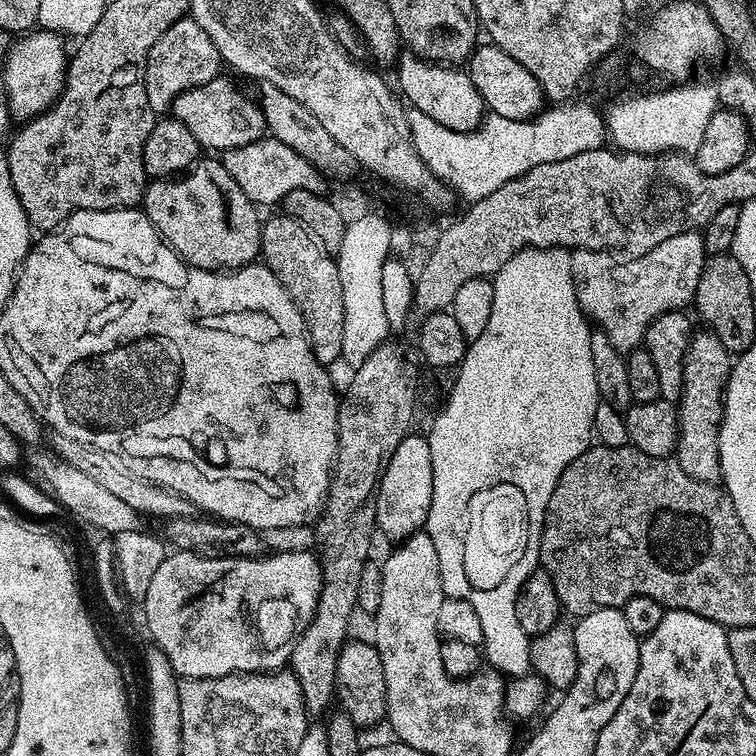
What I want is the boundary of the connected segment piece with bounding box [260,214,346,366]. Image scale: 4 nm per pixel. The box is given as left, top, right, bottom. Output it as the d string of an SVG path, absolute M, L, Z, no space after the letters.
M277 214L263 221L260 230L260 256L269 273L276 277L276 283L281 284L285 292L290 294L294 307L300 312L301 321L308 331L311 356L318 358L318 362L325 366L342 357L342 326L346 322L346 310L342 302L342 278L335 255L324 249L322 242L318 242L318 238L314 238L314 234L310 234L310 230L302 226L302 222L294 222L294 218Z

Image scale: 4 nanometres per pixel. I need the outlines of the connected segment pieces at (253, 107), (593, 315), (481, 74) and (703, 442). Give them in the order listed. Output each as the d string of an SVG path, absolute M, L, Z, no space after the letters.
M218 75L194 90L186 90L176 96L170 109L171 115L194 134L201 149L217 148L217 153L220 154L230 148L246 146L259 140L266 132L259 103L253 97L251 100L234 81L227 80L226 76Z
M696 230L683 232L674 238L666 238L666 242L661 242L658 246L654 246L654 250L641 256L617 258L609 251L595 252L589 248L581 248L573 251L571 257L572 281L576 287L580 308L589 321L598 326L599 331L608 335L616 349L625 354L643 345L644 335L650 322L654 322L664 312L679 312L687 309L695 301L698 278L706 263L704 238Z
M491 42L471 49L469 56L472 57L468 60L466 71L474 86L478 86L478 94L482 94L484 107L489 113L502 118L531 120L545 111L546 97L542 86L538 86L538 80L530 74L530 70L526 70L526 66L522 66L522 62L514 62L510 54Z
M700 330L693 335L682 366L682 394L678 405L678 442L674 458L690 474L690 478L706 484L720 480L718 434L720 413L724 407L724 387L732 372L734 360L722 342L710 331Z

